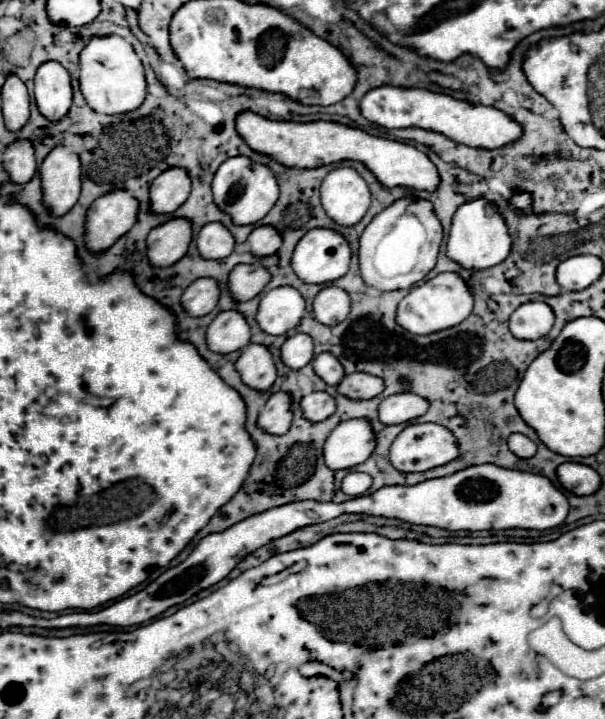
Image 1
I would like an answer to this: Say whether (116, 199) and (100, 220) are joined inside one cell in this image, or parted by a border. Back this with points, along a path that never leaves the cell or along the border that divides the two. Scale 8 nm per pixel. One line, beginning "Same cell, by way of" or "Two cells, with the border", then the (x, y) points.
Same cell, by way of (110, 212)

